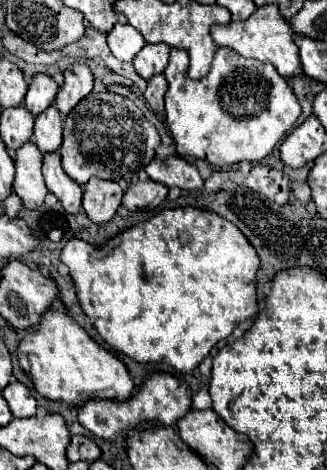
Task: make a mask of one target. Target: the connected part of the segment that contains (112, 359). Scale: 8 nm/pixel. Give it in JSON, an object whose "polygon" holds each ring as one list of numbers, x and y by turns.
{"polygon":[[48,308,36,328,28,328,16,356,38,394,48,400,62,400,76,406,92,398,126,400,134,390,134,382,122,360,92,340,66,312,56,308]]}

